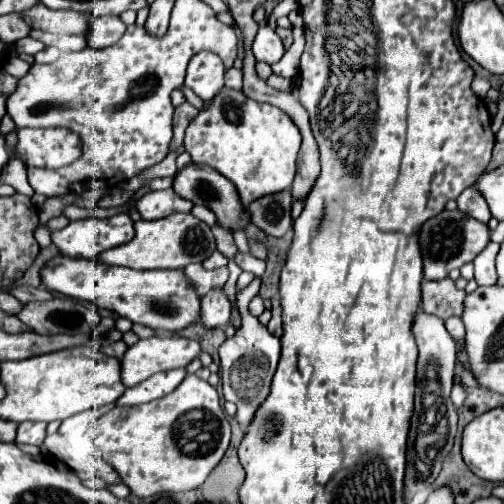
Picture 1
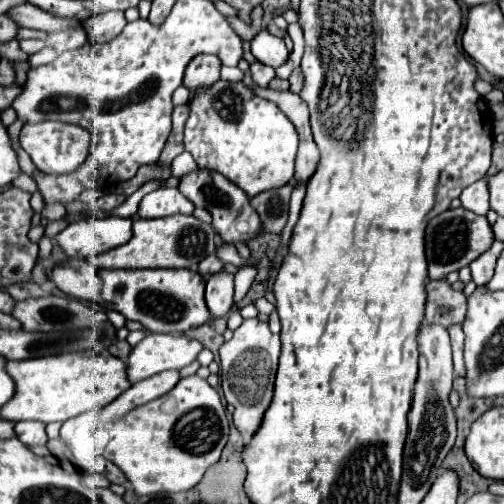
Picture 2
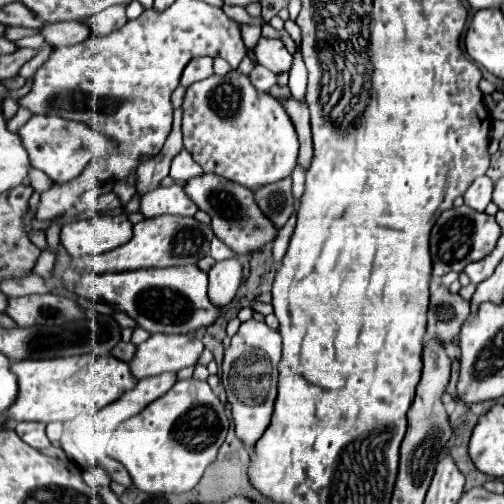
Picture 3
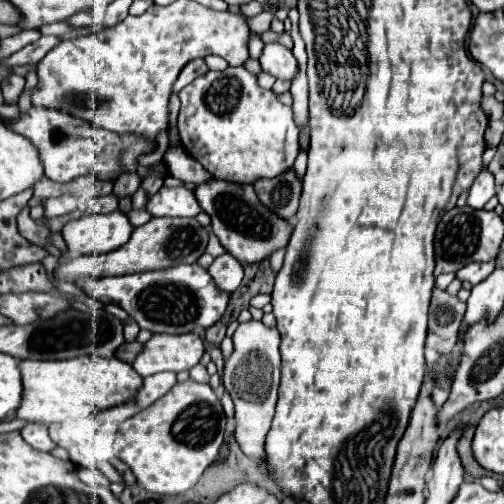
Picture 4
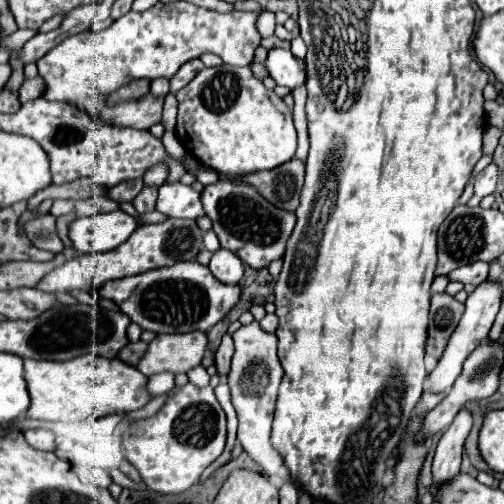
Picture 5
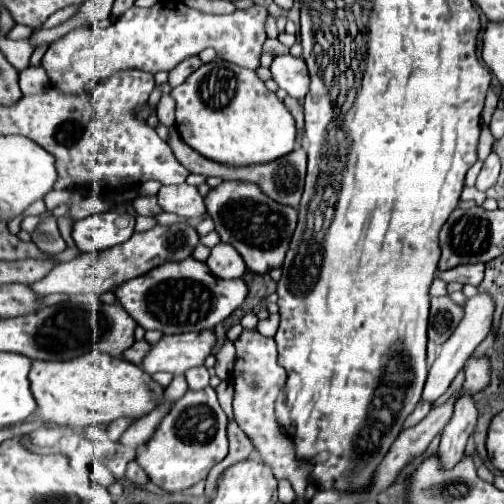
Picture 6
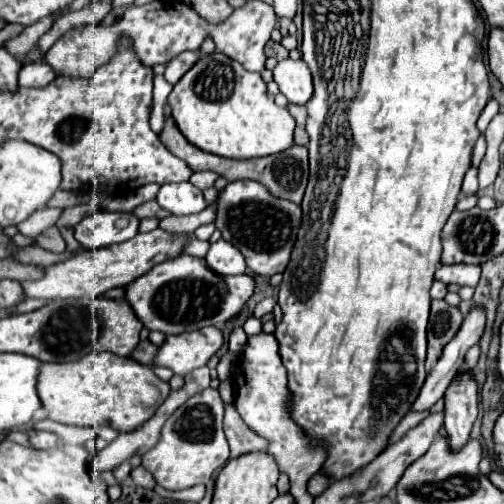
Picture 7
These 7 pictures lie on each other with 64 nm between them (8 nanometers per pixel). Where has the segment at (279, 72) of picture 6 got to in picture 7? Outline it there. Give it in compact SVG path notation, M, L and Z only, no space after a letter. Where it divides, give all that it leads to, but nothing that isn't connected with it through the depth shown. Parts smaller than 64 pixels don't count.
M280 60L276 64L274 72L274 82L278 84L280 92L288 98L288 102L294 104L306 104L312 96L312 76L304 60Z

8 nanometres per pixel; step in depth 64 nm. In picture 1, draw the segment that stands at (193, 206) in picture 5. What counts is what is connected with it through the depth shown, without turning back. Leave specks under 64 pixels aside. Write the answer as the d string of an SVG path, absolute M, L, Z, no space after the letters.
M172 188L168 190L158 190L158 192L146 192L138 202L136 208L142 216L142 220L156 220L156 218L166 218L174 212L190 212L192 202L180 198Z

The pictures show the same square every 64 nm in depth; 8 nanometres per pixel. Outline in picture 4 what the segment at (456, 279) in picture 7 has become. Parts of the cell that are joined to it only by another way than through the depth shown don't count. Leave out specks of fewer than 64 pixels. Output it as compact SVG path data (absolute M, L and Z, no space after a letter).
M488 260L488 262L472 262L468 266L464 266L462 270L456 272L458 280L468 280L470 284L478 284L482 282L488 274L492 274L496 268L496 260Z

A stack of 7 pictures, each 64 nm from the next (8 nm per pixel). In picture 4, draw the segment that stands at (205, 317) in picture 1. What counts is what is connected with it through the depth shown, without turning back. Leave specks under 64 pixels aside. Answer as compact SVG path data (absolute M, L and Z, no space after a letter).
M222 254L214 260L214 264L208 268L216 288L224 294L232 294L242 278L244 278L244 270L242 270L242 264L232 256L232 254Z

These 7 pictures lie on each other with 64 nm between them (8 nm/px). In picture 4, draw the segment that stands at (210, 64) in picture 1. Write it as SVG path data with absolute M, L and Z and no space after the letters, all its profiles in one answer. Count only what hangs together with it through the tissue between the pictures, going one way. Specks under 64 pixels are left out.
M196 58L196 60L188 62L188 64L182 68L182 72L180 72L180 76L178 76L176 84L174 84L174 92L180 92L184 86L188 86L192 80L196 80L198 76L202 76L202 74L206 74L206 72L208 72L208 66L206 66L204 58Z

